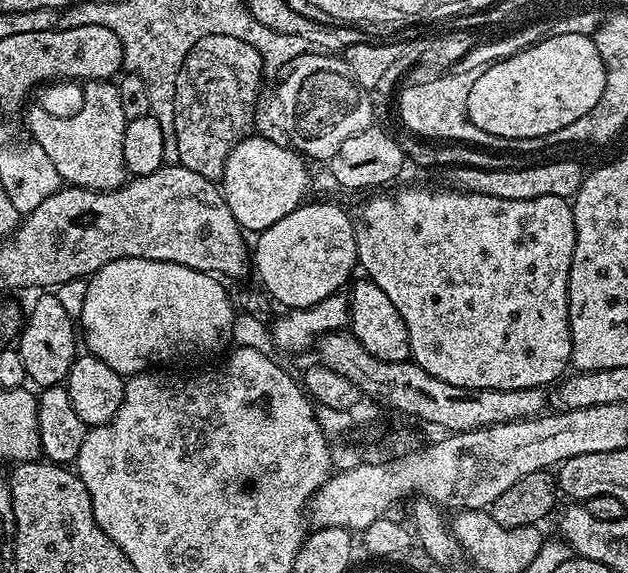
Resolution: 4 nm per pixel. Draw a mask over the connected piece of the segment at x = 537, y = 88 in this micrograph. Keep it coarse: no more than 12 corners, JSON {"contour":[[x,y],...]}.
{"contour":[[582,33],[497,59],[471,87],[485,137],[546,138],[604,89]]}

